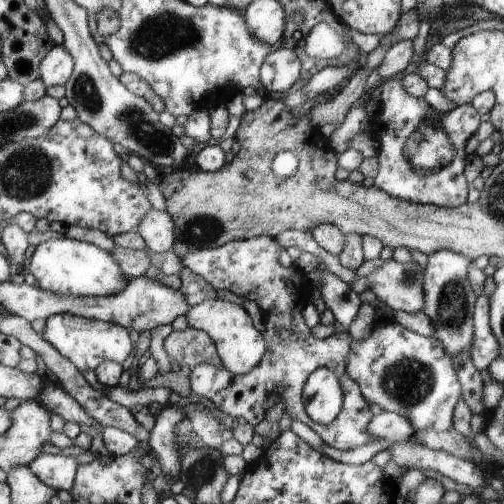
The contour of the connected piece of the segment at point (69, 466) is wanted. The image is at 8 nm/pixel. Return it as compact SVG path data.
M45 453L28 464L30 470L46 485L56 492L71 492L76 482L77 468L80 466L73 456Z

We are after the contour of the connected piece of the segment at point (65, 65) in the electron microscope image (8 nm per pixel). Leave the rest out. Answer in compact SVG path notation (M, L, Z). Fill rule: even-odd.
M54 45L46 56L41 58L38 70L39 78L46 88L63 85L70 78L74 68L74 59L62 45Z

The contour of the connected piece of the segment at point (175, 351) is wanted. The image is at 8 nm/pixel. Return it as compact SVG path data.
M193 327L175 328L165 339L163 346L174 364L197 365L202 362L215 367L223 366L210 335Z

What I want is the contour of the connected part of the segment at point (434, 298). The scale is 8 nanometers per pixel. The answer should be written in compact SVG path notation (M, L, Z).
M440 249L427 255L423 287L425 305L423 311L432 319L435 337L442 341L450 356L468 353L473 339L473 314L477 294L469 281L469 267L473 260L450 249Z

